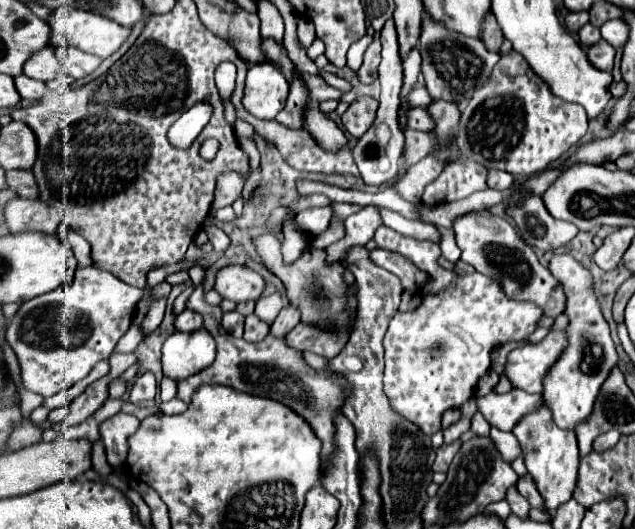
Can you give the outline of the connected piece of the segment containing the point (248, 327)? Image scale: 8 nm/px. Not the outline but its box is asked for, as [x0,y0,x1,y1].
[243,314,269,342]

